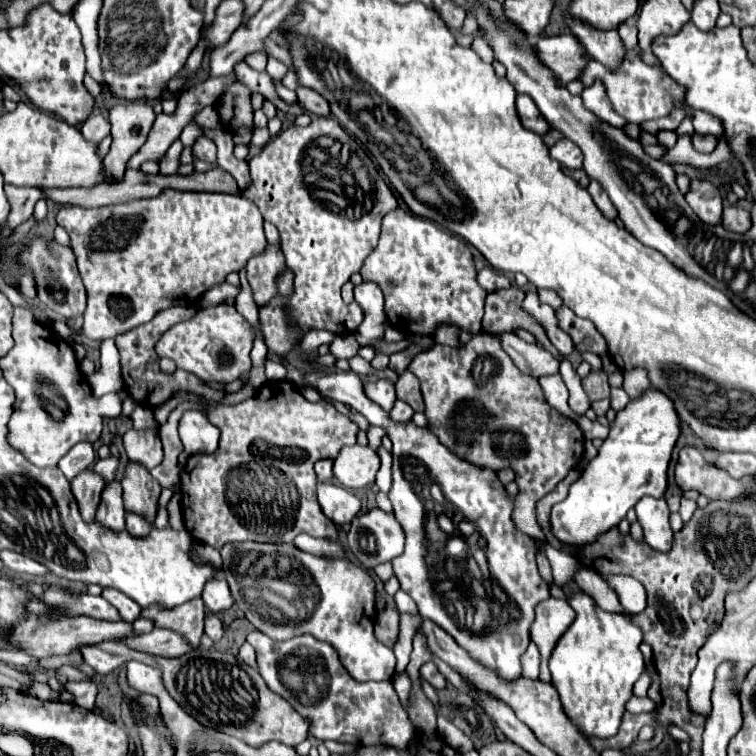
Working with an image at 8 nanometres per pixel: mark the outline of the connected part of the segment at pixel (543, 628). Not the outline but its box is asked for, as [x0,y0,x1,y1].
[530,599,574,683]

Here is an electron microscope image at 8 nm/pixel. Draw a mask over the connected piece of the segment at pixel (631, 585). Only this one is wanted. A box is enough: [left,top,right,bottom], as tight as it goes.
[604,575,646,613]

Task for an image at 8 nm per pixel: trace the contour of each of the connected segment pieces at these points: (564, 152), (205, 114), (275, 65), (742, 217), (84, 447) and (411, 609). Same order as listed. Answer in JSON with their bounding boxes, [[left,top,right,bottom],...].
[[550,139,582,169],[194,105,220,129],[266,57,288,79],[720,205,750,233],[58,443,96,481],[394,590,418,615]]

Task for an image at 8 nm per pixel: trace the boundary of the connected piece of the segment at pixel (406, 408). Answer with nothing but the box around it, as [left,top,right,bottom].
[390,399,414,421]

